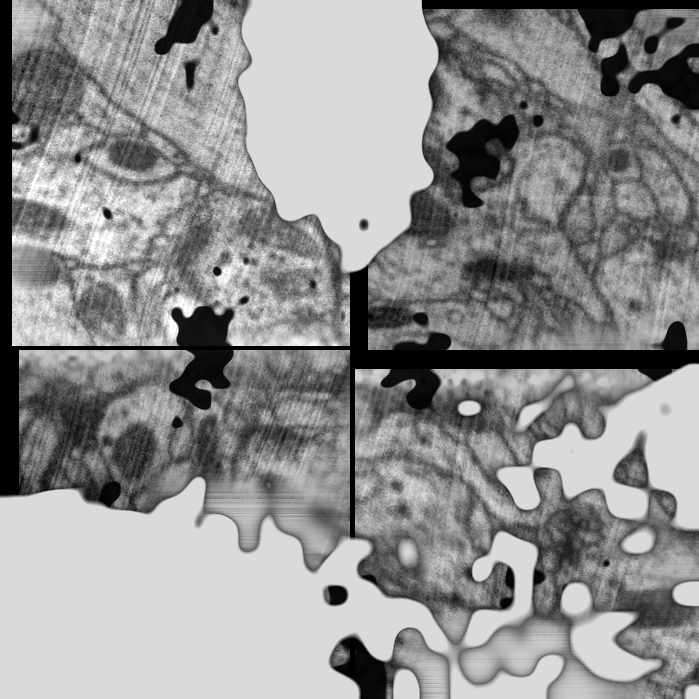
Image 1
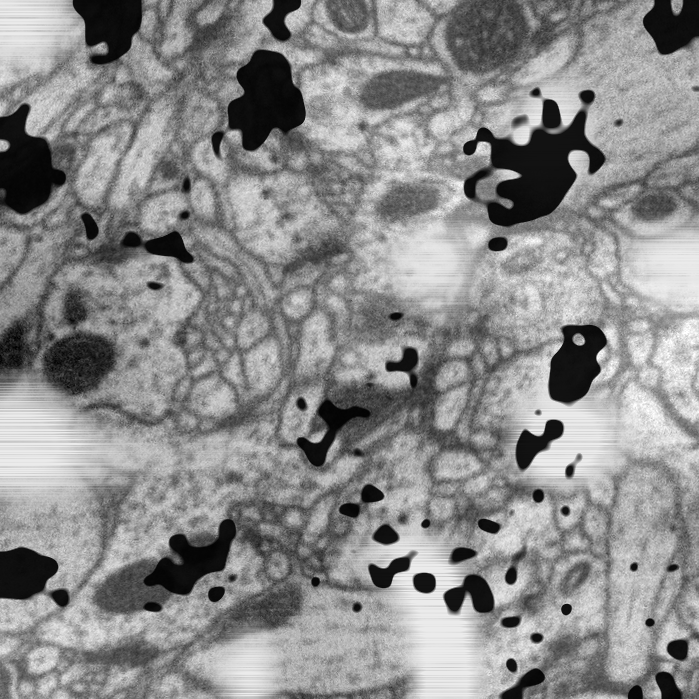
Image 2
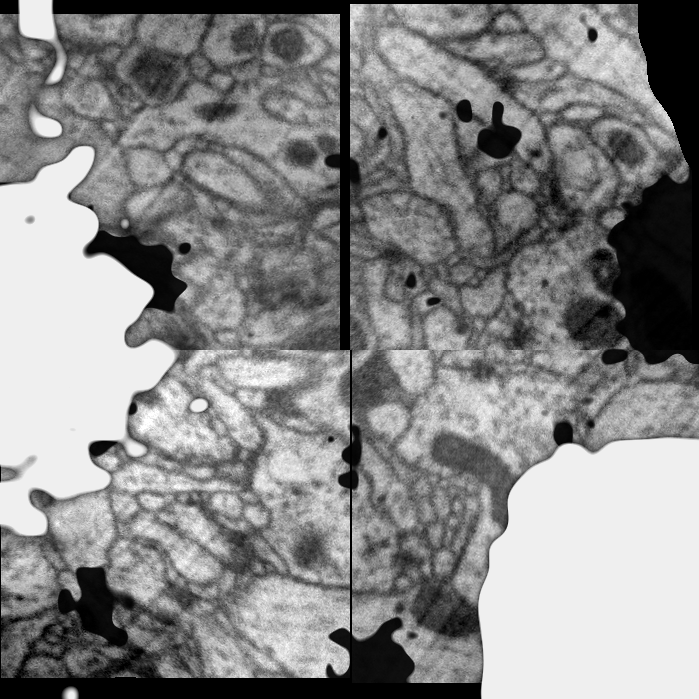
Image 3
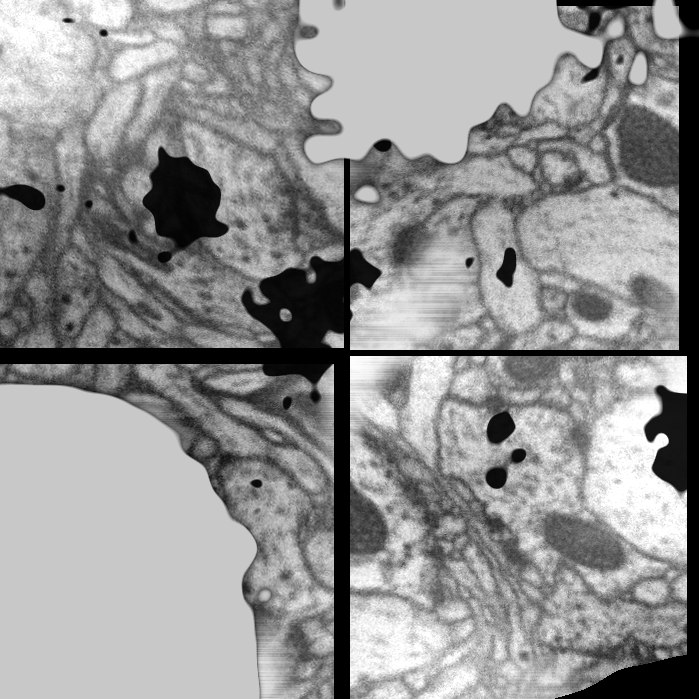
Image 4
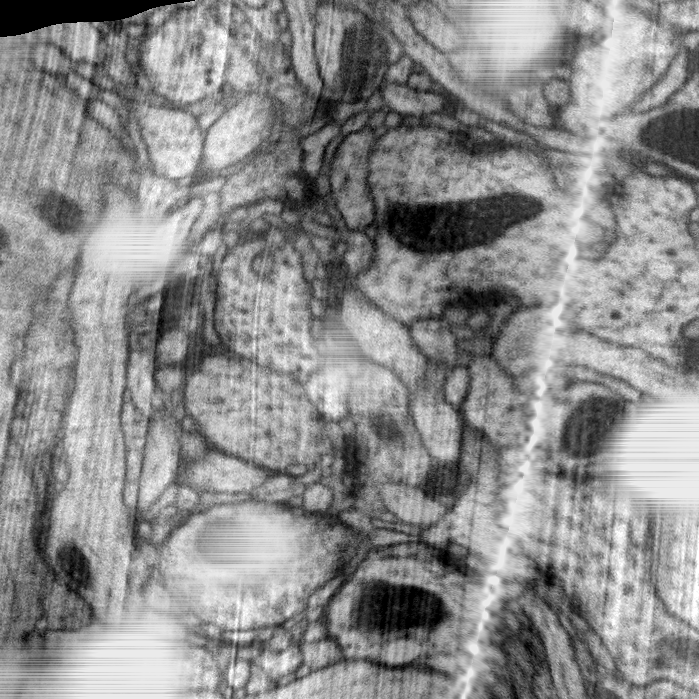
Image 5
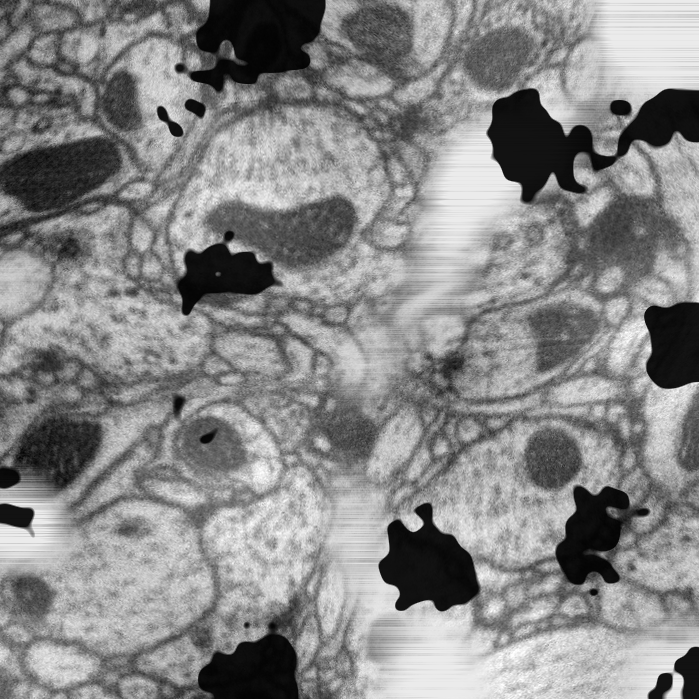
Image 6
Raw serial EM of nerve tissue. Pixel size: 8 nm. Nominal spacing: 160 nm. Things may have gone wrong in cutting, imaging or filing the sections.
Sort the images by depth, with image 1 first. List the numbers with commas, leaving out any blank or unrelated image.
1, 2, 3, 4, 5, 6

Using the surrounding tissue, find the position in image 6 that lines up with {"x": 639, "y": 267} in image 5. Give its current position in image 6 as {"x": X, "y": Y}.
{"x": 111, "y": 302}

